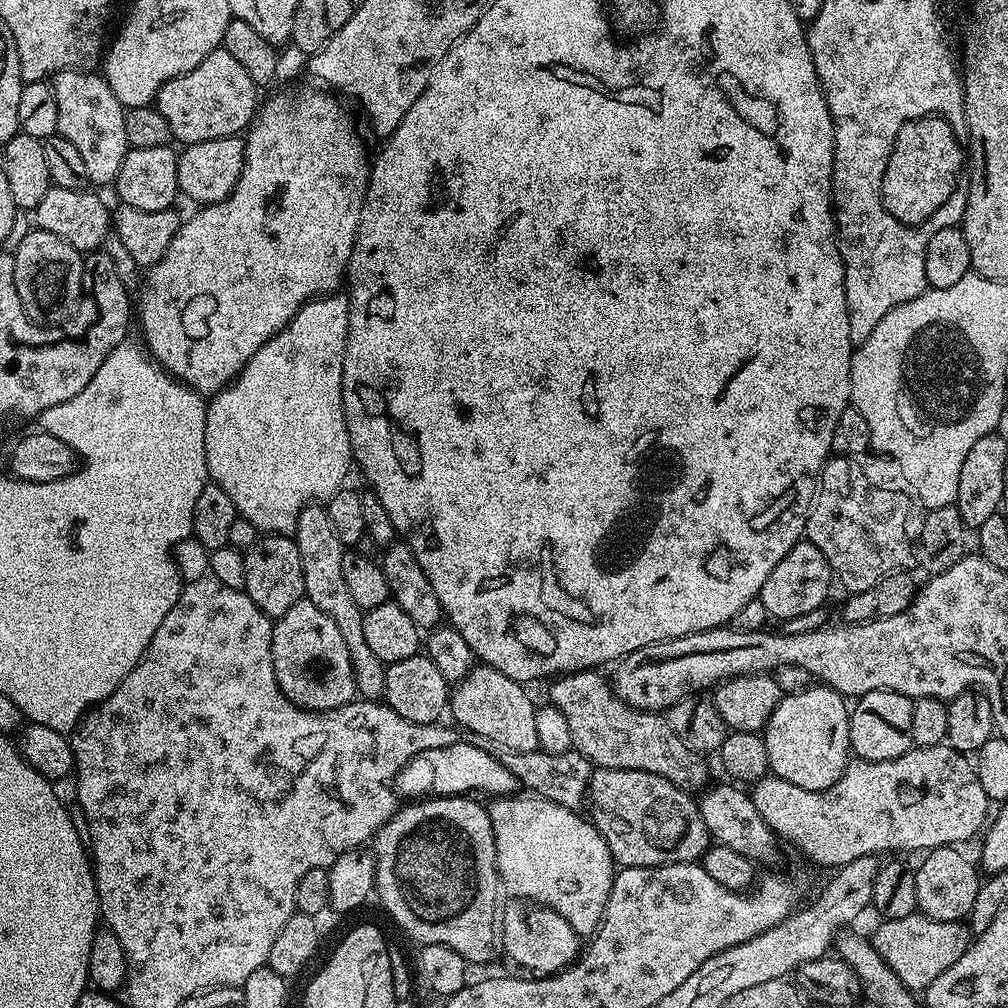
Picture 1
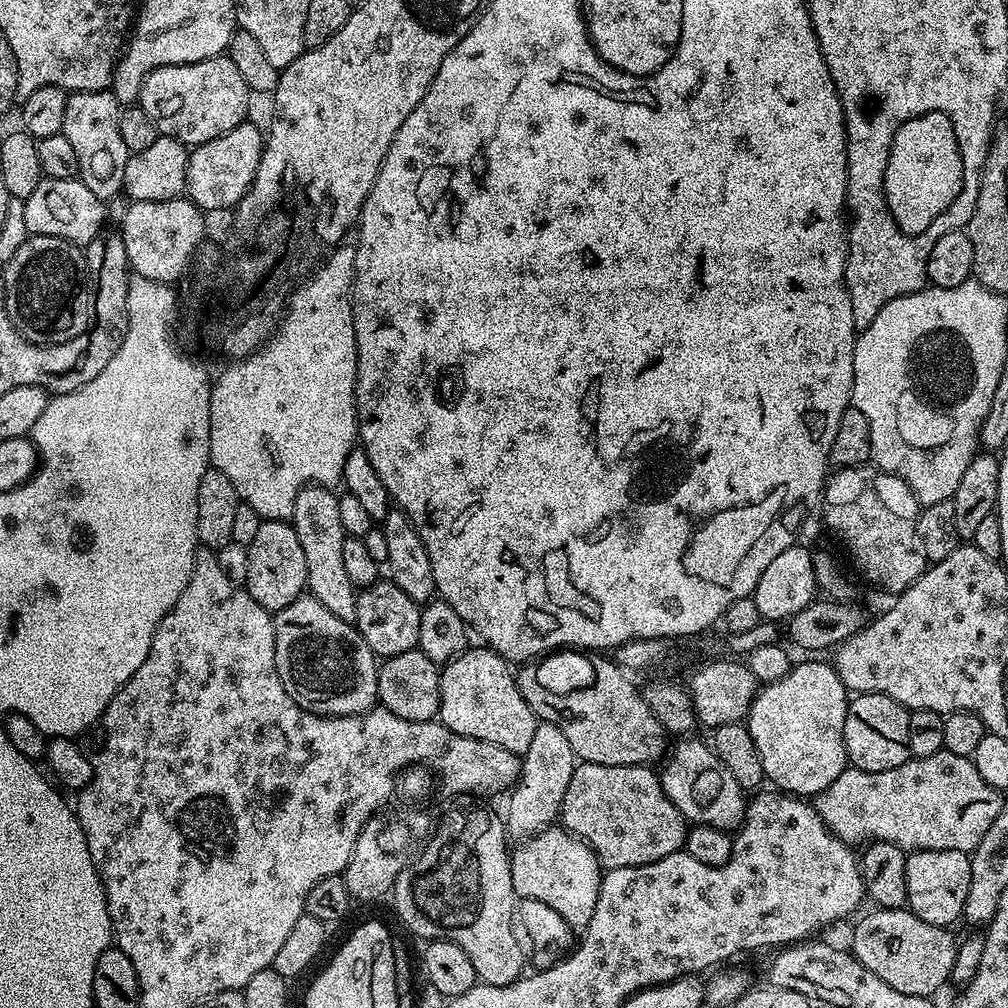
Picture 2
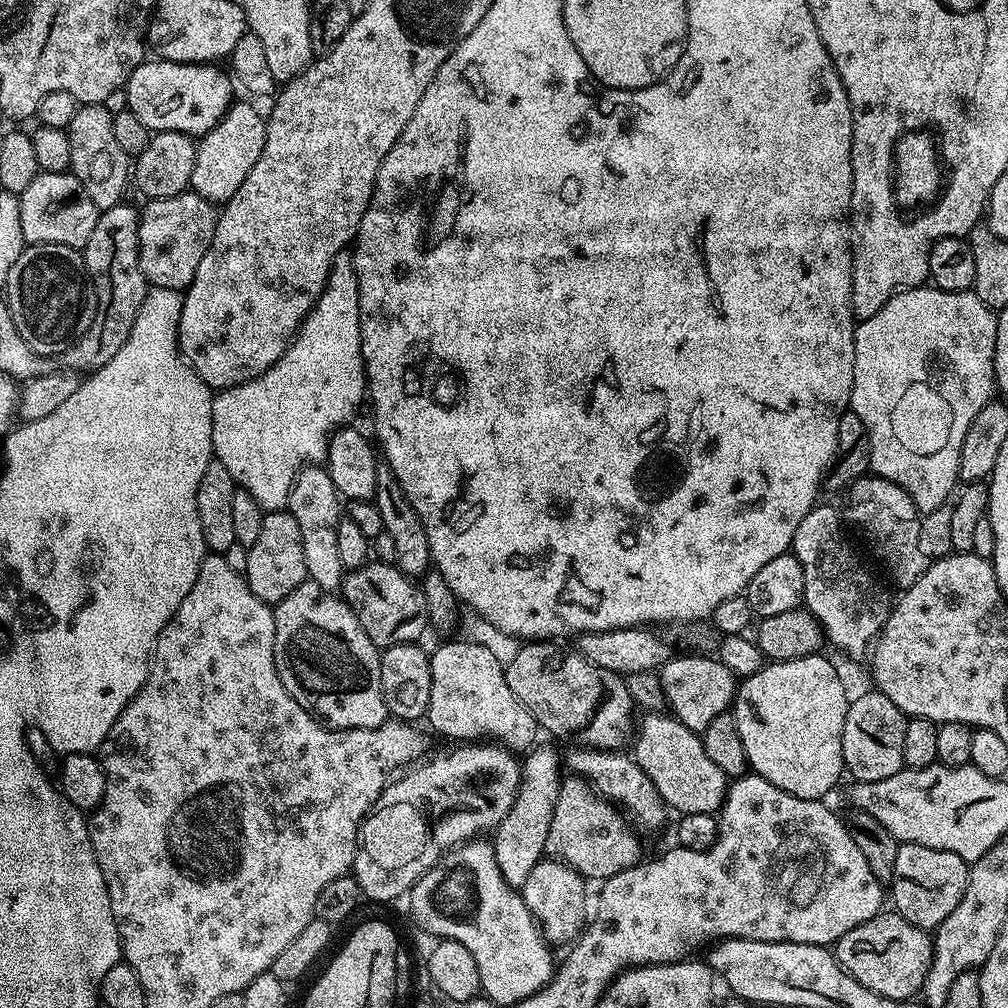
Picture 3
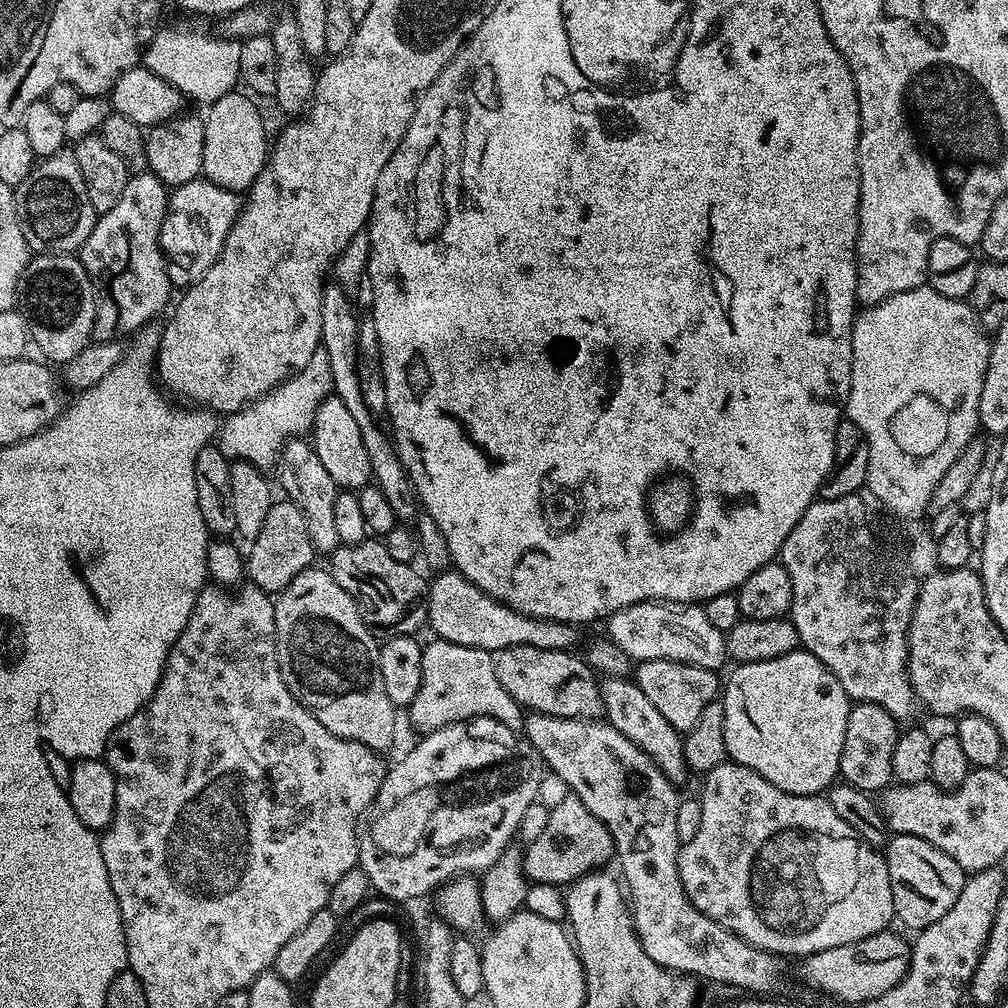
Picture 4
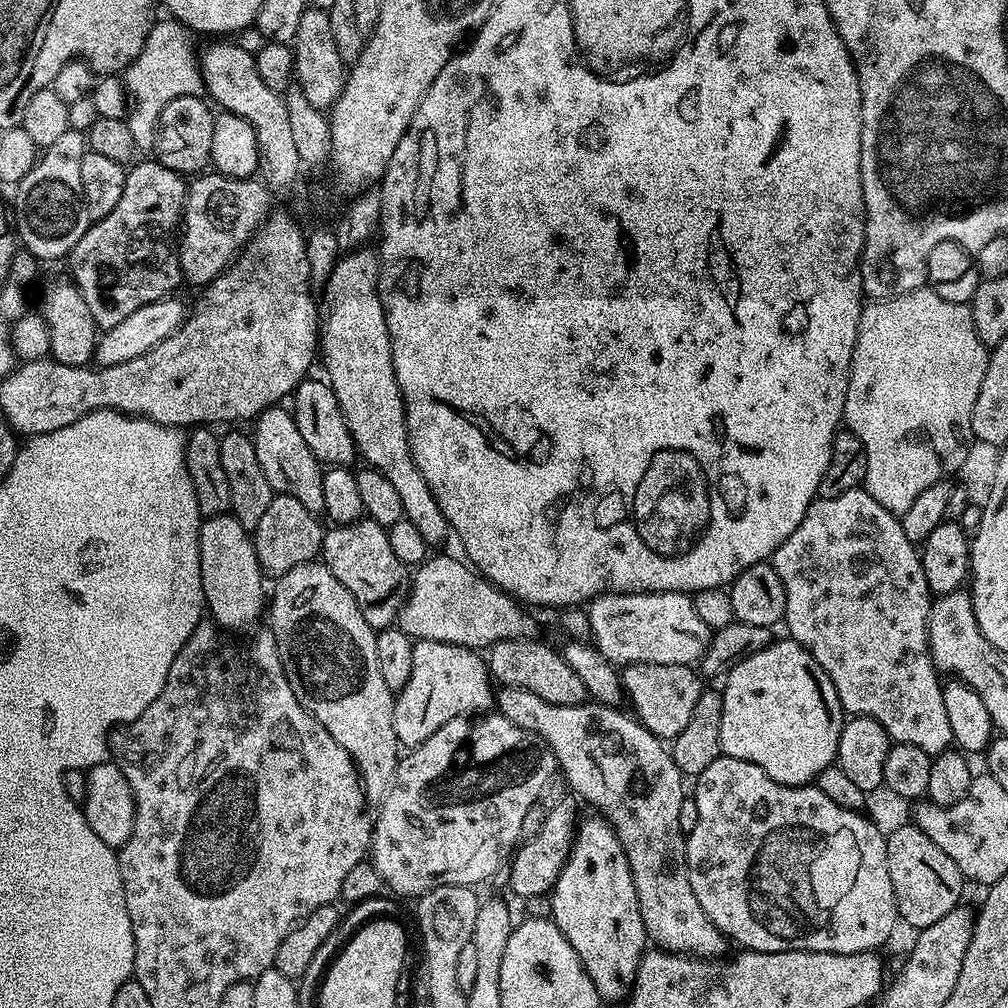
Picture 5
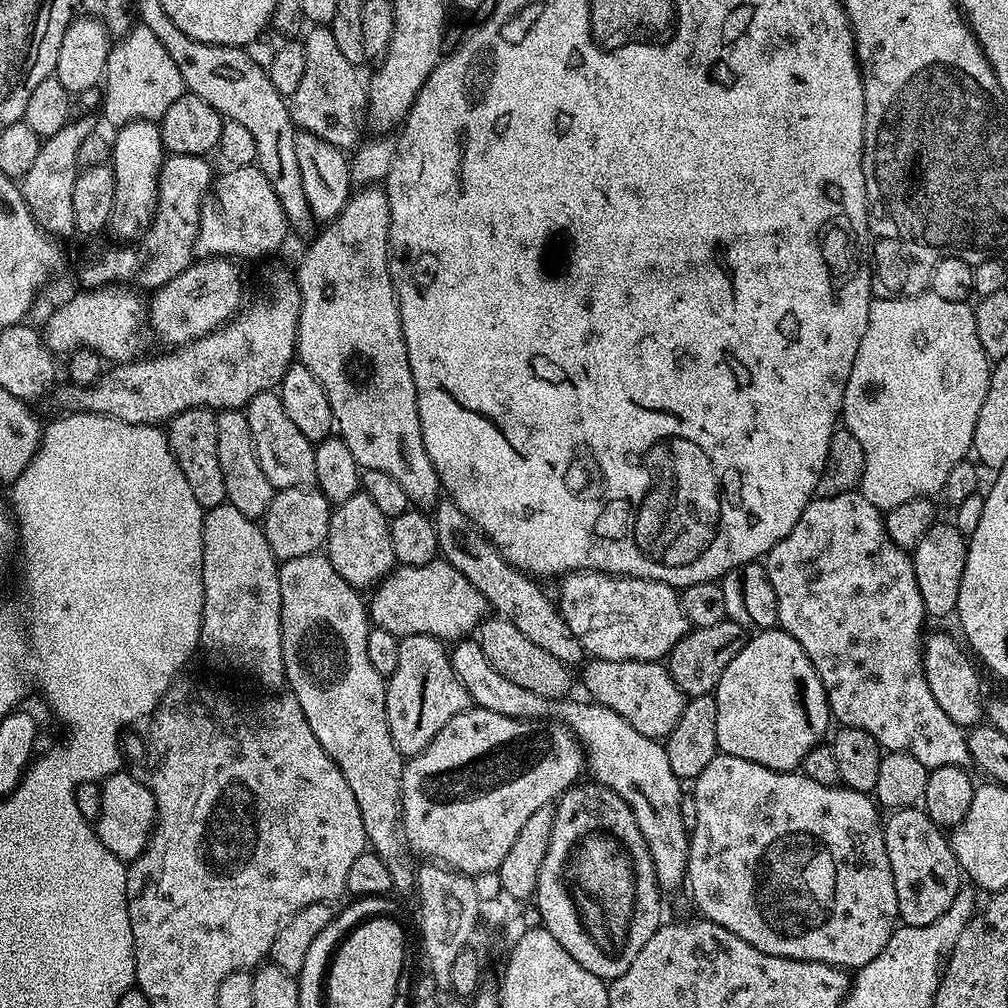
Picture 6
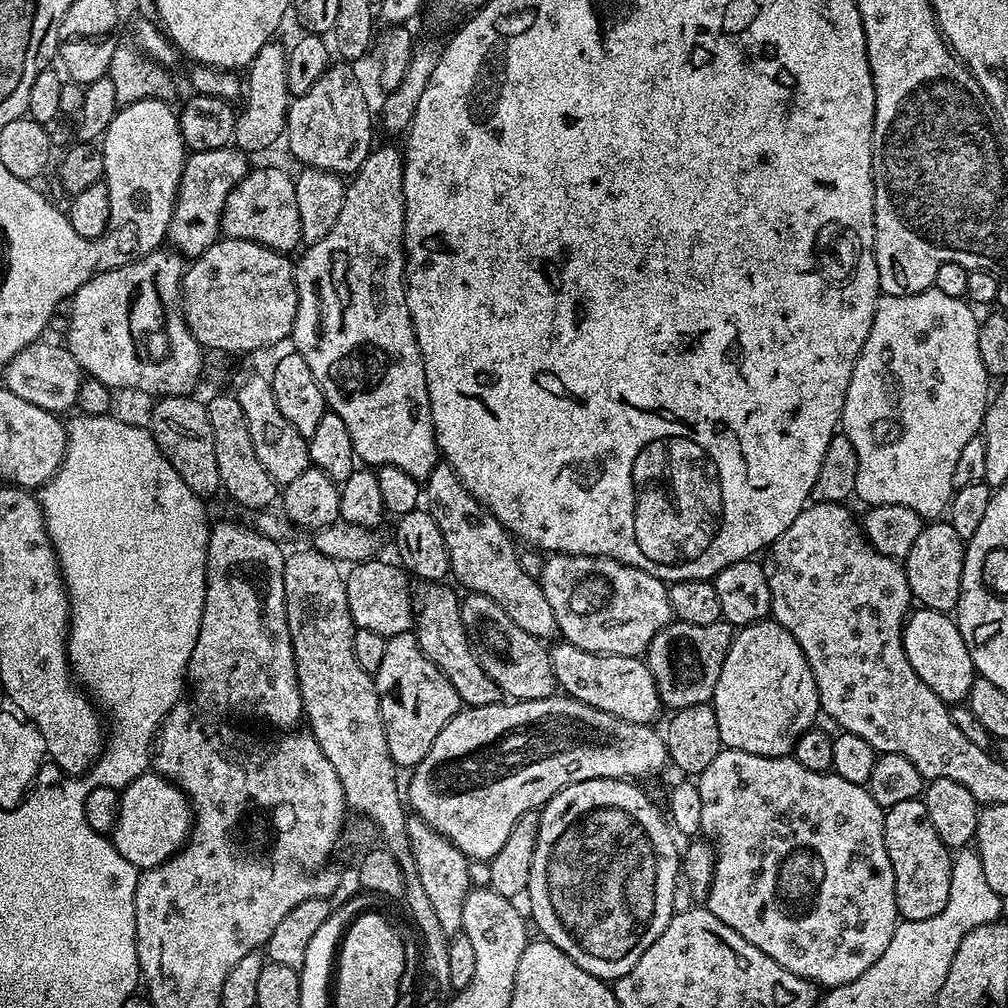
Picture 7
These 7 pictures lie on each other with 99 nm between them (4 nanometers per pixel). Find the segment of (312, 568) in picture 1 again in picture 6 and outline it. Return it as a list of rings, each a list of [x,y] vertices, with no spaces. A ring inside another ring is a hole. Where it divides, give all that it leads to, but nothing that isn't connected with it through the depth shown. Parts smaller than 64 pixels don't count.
[[[273,390],[271,392],[263,392],[258,394],[251,402],[246,406],[246,415],[250,422],[250,434],[254,438],[254,450],[258,454],[258,462],[262,466],[262,474],[266,474],[266,478],[270,478],[273,489],[279,490],[282,488],[307,488],[315,485],[316,475],[314,474],[314,454],[316,453],[313,441],[306,438],[306,434],[302,434],[302,430],[298,430],[298,426],[294,426],[294,421],[286,415],[286,406],[282,406],[282,398],[279,391]]]

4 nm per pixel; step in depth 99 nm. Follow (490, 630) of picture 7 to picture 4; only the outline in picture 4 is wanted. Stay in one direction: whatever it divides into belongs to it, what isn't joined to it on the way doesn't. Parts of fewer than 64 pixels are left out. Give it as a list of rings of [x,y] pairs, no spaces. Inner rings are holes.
[[[510,646],[495,653],[498,682],[529,713],[541,712],[554,718],[594,720],[601,715],[600,680],[588,661],[571,651],[538,650],[538,646]]]

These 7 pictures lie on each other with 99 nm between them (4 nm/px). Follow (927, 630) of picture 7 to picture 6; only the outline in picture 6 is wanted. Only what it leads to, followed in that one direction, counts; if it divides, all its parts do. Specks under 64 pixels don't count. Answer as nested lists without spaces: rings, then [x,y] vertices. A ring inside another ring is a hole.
[[[944,632],[934,633],[929,640],[927,637],[922,644],[924,673],[930,686],[930,694],[934,694],[934,699],[937,700],[938,706],[942,706],[946,718],[950,718],[950,722],[962,729],[971,730],[985,719],[986,695],[984,696],[983,690],[980,689],[980,676],[976,673],[977,665],[973,657],[966,651],[965,645],[957,640]]]

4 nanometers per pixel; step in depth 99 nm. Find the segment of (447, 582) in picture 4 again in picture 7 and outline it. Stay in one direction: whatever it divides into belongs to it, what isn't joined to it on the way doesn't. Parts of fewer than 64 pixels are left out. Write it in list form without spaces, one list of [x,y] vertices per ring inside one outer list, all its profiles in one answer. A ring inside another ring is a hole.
[[[381,558],[365,560],[355,565],[347,573],[344,585],[346,598],[350,602],[350,618],[362,630],[374,630],[385,638],[397,636],[403,632],[412,632],[414,628],[414,600],[408,597],[409,577],[403,568],[395,563],[387,564]]]

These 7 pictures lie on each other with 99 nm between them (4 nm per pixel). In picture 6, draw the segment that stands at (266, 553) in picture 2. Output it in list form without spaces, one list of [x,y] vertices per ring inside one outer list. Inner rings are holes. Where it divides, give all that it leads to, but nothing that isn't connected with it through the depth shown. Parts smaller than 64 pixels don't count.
[[[282,488],[273,495],[270,506],[262,518],[262,527],[266,534],[266,542],[270,542],[270,550],[276,555],[277,561],[283,562],[290,558],[302,558],[311,552],[319,553],[328,539],[328,527],[334,511],[333,505],[321,494],[319,488]]]

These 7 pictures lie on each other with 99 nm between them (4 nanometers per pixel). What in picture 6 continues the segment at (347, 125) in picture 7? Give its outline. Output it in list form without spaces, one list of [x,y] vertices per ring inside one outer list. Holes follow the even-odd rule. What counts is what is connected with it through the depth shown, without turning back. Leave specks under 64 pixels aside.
[[[312,26],[302,43],[306,50],[306,71],[302,83],[290,98],[292,120],[301,132],[308,132],[322,142],[341,150],[352,150],[361,143],[360,127],[366,124],[368,92],[366,80],[360,77],[361,69],[346,62],[334,42],[331,27]]]

